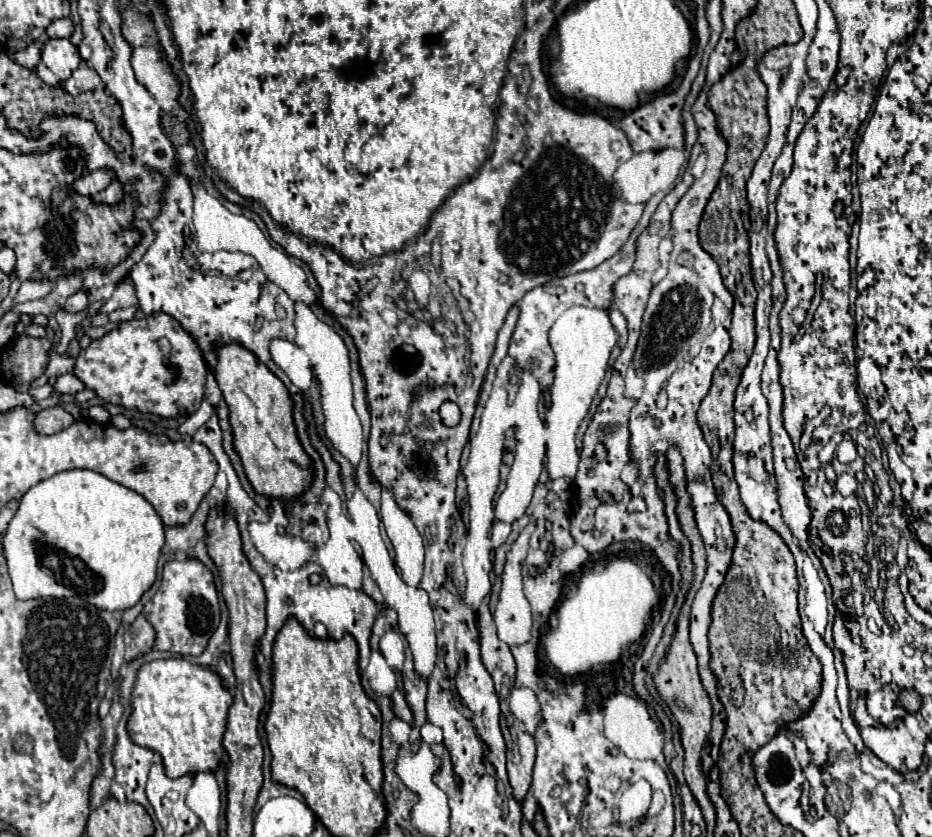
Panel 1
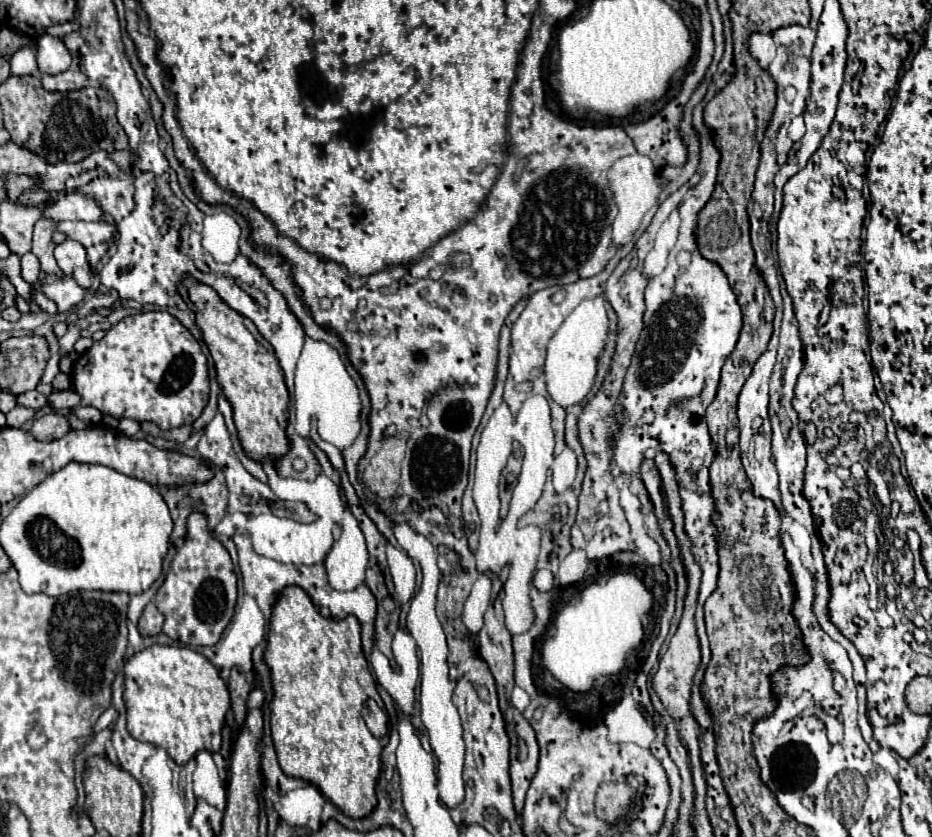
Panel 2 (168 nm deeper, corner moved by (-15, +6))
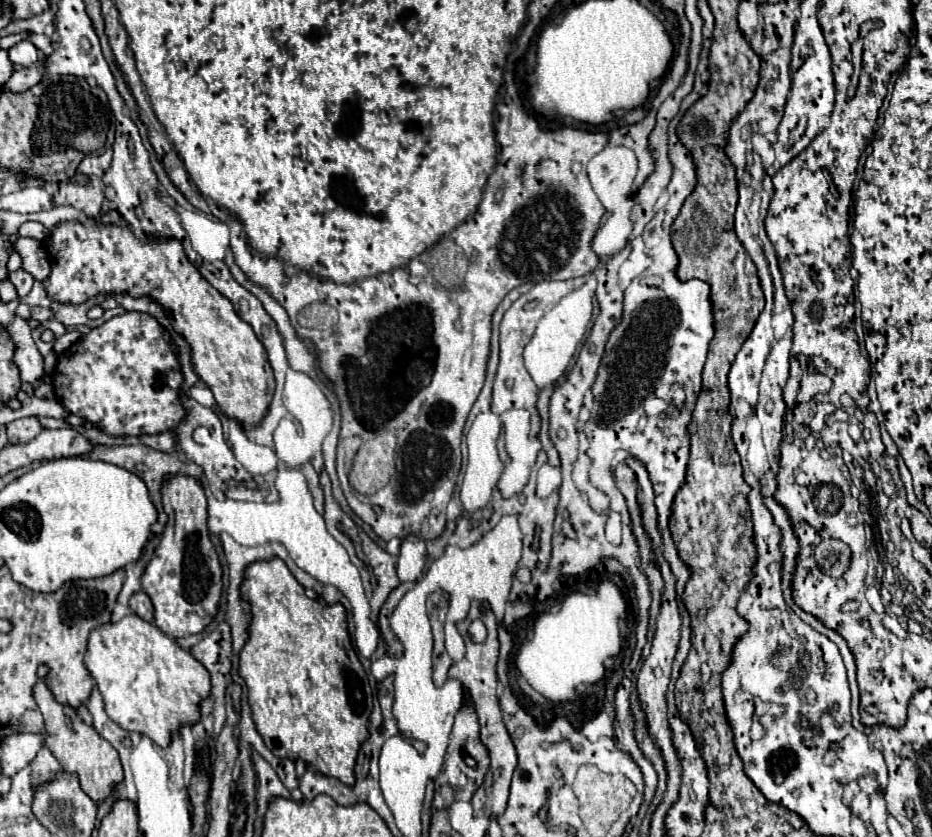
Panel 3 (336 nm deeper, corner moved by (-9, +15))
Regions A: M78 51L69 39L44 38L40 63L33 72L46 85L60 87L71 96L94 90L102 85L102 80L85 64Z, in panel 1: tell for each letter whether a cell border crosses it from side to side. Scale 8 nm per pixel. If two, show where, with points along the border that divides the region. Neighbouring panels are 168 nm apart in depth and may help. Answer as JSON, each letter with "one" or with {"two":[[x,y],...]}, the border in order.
{"A":{"two":[[83,61],[65,79],[60,81],[57,86]]}}

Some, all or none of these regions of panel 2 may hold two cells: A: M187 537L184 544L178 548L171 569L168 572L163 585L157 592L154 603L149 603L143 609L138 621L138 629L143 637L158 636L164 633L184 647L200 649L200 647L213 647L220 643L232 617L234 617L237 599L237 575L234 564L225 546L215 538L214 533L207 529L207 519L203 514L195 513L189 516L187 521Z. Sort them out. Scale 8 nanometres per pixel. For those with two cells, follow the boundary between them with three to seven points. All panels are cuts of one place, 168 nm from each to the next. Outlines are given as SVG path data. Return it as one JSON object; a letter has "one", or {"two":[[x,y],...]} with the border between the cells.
{"A":{"two":[[154,603],[154,606],[164,618],[162,632]]}}

